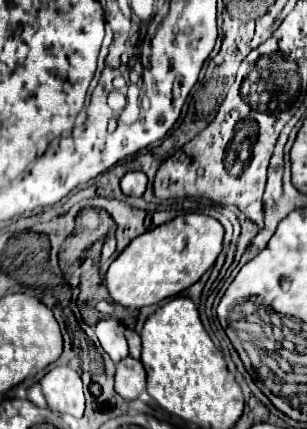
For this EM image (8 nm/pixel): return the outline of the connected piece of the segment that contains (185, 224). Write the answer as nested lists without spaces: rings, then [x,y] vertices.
[[[199,211],[187,212],[154,230],[136,236],[110,264],[104,286],[114,302],[128,308],[158,304],[192,286],[216,262],[222,250],[224,228]]]

